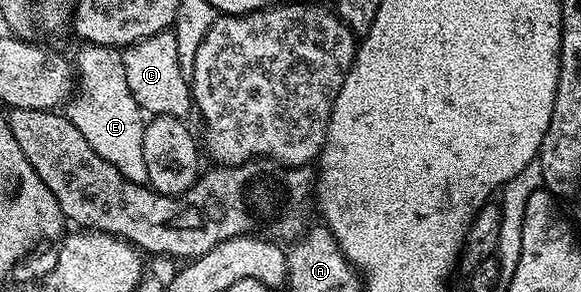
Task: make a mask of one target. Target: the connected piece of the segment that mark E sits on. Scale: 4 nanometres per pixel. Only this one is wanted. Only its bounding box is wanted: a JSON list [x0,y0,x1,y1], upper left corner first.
[63,43,147,184]

